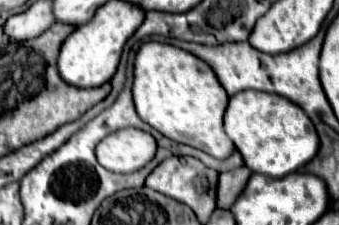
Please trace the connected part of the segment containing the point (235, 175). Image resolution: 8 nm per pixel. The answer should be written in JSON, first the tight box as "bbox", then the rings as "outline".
{"bbox":[218,165,252,209],"outline":[[[246,165],[220,173],[220,179],[218,179],[218,207],[224,207],[224,209],[232,207],[234,201],[238,199],[238,195],[244,191],[250,175],[252,175],[252,171]]]}

